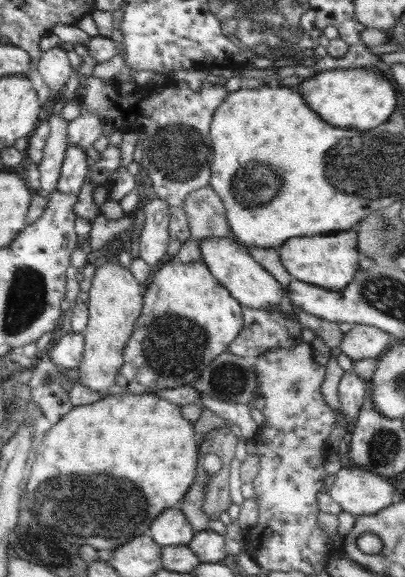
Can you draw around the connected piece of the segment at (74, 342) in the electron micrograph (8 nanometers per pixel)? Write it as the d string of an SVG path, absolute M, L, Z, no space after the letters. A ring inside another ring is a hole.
M73 331L53 341L44 357L64 369L77 369L84 357L84 335Z

